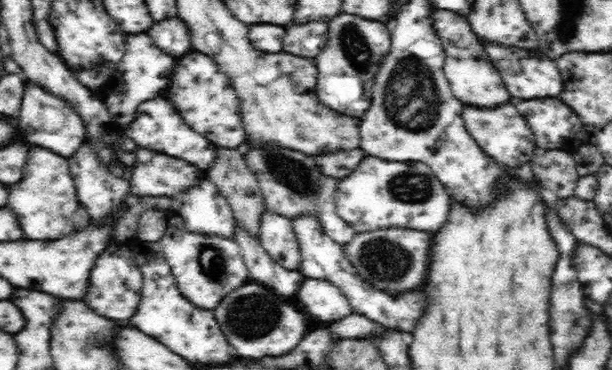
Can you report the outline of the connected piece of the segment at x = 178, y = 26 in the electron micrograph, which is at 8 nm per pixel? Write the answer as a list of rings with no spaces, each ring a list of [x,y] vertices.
[[[177,17],[155,23],[147,33],[151,35],[153,43],[159,49],[163,49],[165,53],[172,55],[175,59],[181,57],[181,55],[185,55],[187,51],[191,51],[192,49],[191,39],[189,39],[189,29]]]

